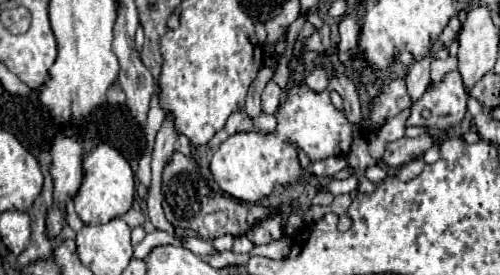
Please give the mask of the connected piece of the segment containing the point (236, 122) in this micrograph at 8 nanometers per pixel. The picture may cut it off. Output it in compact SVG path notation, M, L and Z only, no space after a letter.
M243 110L233 112L233 114L229 116L227 124L225 124L225 130L227 130L229 134L235 134L235 132L249 132L249 130L253 130L253 120L251 120Z

